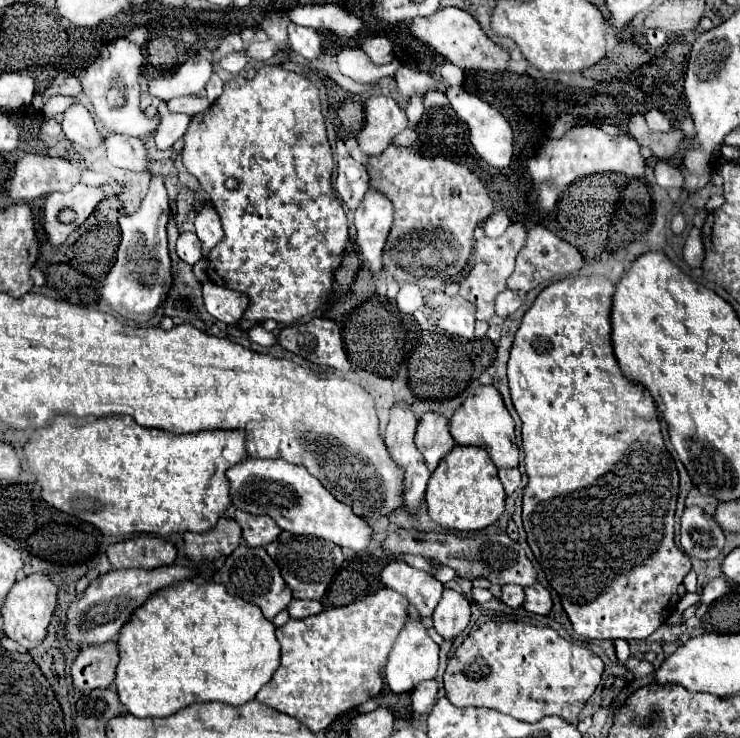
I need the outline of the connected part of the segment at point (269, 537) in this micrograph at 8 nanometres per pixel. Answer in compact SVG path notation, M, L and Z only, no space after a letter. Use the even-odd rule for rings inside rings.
M236 511L234 519L242 527L242 535L250 547L264 547L278 539L282 529L268 515L252 515L246 511Z

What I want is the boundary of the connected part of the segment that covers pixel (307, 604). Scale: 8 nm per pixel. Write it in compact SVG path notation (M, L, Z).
M292 599L288 605L288 613L292 619L304 619L310 615L318 615L322 611L320 601L308 601L308 599Z

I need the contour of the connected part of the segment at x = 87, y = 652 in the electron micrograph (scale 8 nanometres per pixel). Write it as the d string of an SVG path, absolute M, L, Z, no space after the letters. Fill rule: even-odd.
M116 641L84 647L72 663L72 679L76 689L92 691L98 687L108 687L114 681L118 661L120 655L116 651Z

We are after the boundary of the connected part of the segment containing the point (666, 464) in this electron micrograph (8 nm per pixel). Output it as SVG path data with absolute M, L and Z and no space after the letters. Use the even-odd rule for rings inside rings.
M600 275L590 277L568 277L546 287L534 301L534 305L526 311L520 329L516 331L514 345L508 361L508 385L512 393L514 407L522 419L522 449L524 449L524 467L528 475L528 485L522 495L522 521L526 529L526 541L534 551L536 561L540 563L548 583L560 595L560 603L572 623L576 635L586 639L626 639L638 641L652 635L674 611L678 603L678 587L682 579L692 569L690 557L680 551L674 543L674 511L678 497L678 471L674 461L670 461L670 453L664 445L660 423L656 417L656 407L652 395L638 383L630 381L614 355L612 349L612 297L614 283Z

